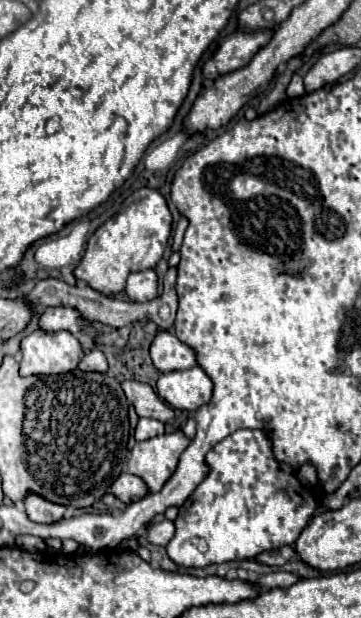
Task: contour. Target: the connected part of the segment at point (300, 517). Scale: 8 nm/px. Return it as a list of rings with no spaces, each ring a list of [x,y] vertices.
[[[240,429],[208,451],[206,455],[208,475],[194,489],[188,501],[178,509],[178,517],[174,521],[176,535],[166,545],[168,557],[176,565],[208,567],[212,563],[254,559],[258,553],[292,545],[298,539],[300,531],[308,525],[310,517],[314,515],[318,499],[312,495],[310,489],[306,489],[298,481],[294,471],[288,471],[287,466],[274,459],[270,435],[272,433],[268,429]]]

